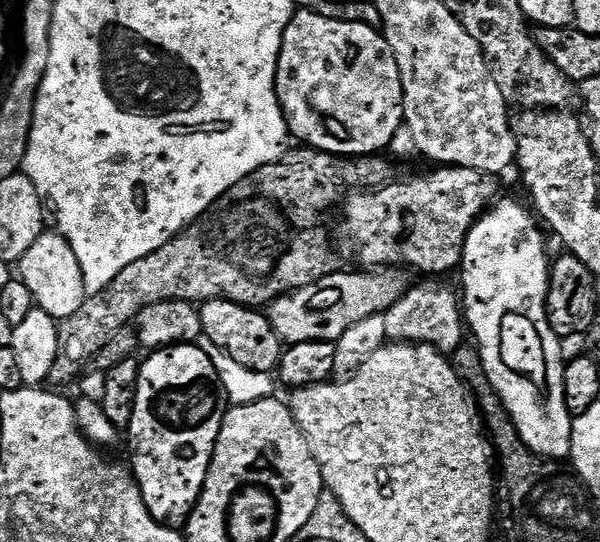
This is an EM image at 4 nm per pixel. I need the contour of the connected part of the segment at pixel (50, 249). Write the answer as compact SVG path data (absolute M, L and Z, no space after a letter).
M44 231L37 243L33 243L29 251L25 251L25 255L17 263L17 277L25 283L25 287L29 287L29 291L33 291L37 308L48 313L57 323L64 321L69 315L77 315L89 296L81 263L77 263L73 247L69 247L69 243L58 231Z

